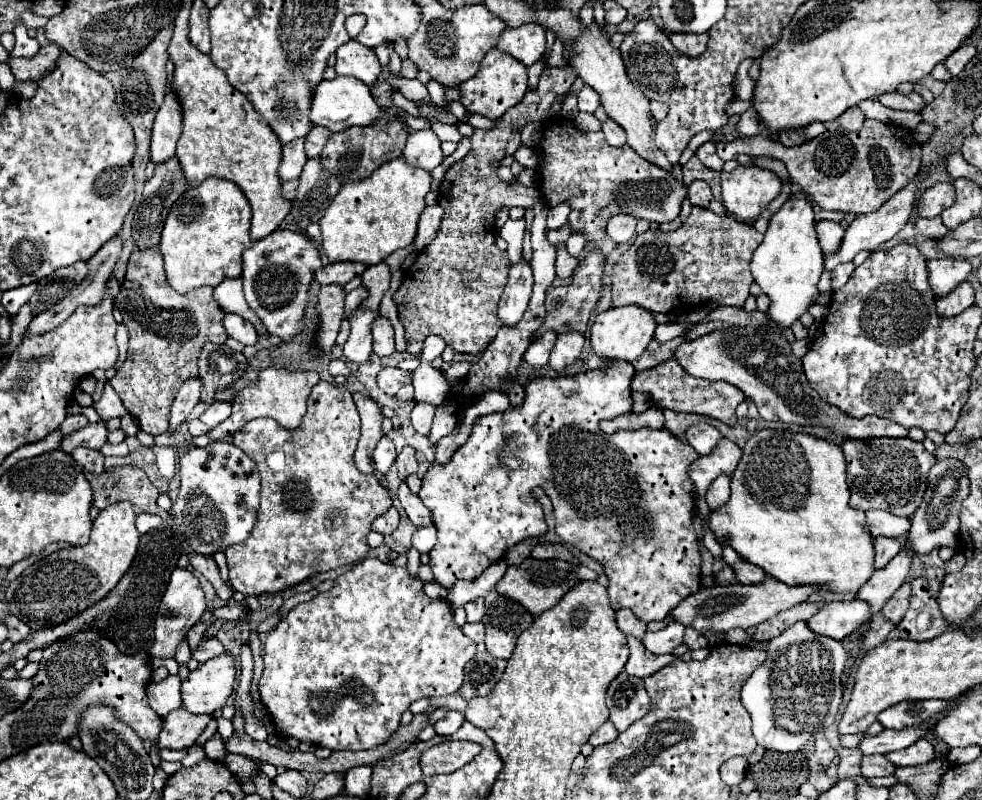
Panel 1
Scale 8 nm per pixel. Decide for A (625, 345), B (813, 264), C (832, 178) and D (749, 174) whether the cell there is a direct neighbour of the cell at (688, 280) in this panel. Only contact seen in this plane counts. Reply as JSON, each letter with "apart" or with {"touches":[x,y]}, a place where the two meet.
{"A":{"touches":[634,304]},"B":{"touches":[752,257]},"C":"apart","D":{"touches":[740,219]}}

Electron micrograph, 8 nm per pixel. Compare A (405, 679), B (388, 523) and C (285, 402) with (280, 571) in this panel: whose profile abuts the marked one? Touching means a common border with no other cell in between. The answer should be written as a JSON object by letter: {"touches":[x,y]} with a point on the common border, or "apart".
{"A":{"touches":[358,561]},"B":{"touches":[378,516]},"C":{"touches":[275,420]}}

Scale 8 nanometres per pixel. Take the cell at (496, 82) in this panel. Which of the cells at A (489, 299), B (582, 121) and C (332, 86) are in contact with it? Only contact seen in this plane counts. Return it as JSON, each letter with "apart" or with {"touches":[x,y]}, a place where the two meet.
{"A":{"touches":[513,106]},"B":"apart","C":"apart"}

